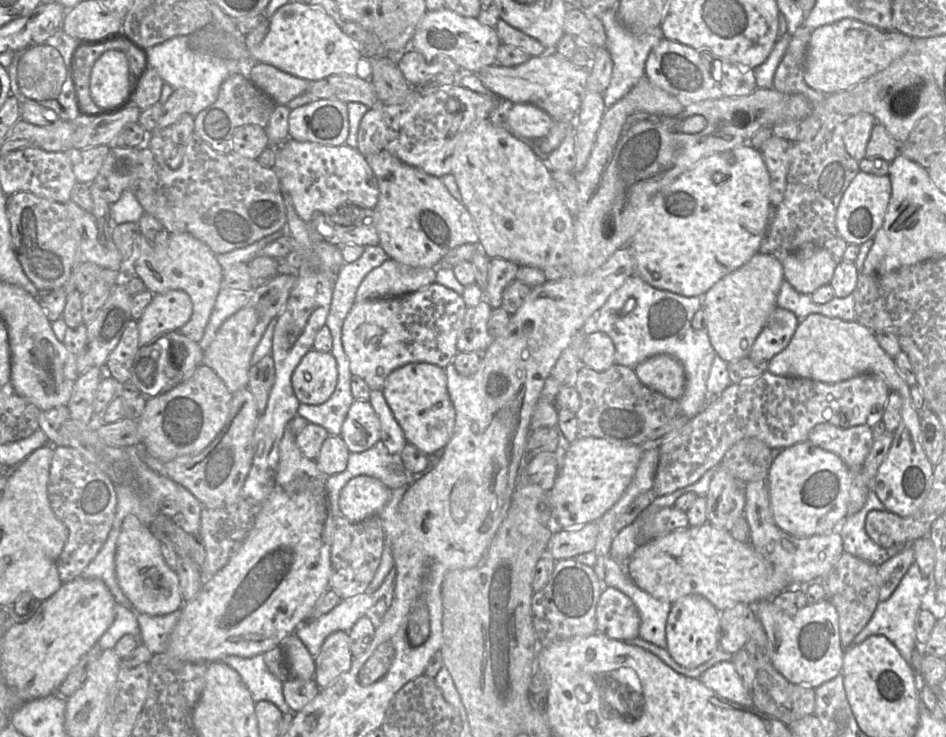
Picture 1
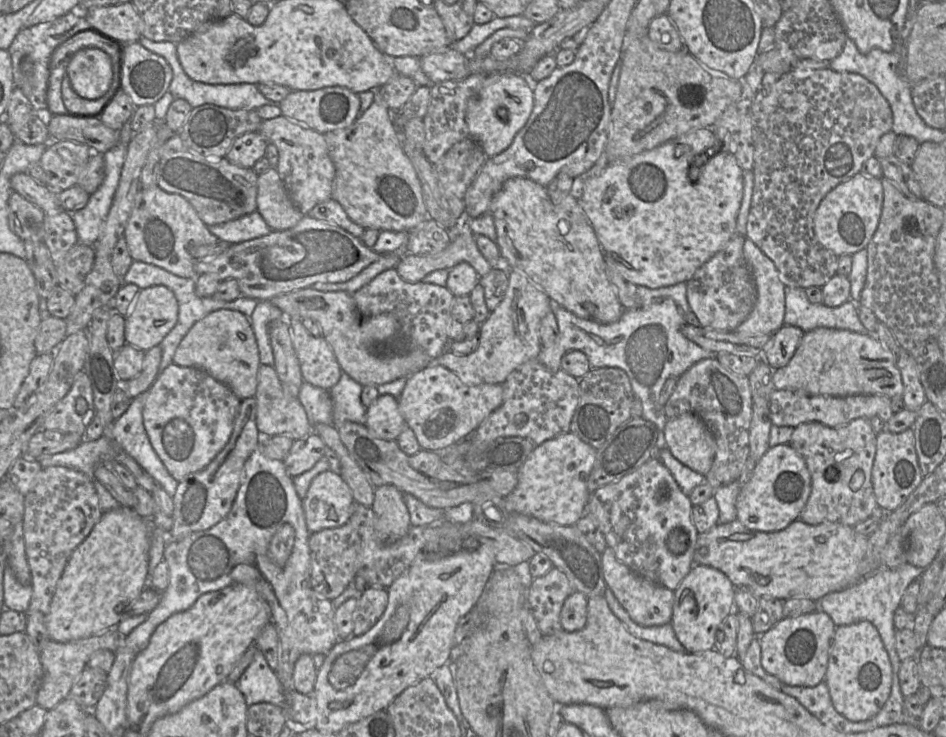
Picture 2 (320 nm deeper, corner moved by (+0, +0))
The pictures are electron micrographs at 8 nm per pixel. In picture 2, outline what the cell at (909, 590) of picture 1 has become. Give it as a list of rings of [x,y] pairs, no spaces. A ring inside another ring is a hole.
[[[908,563],[897,568],[881,568],[852,586],[826,594],[818,601],[819,609],[828,614],[836,626],[850,625],[862,620],[871,622],[877,628],[888,653],[892,674],[898,674],[901,660],[895,646],[894,612],[901,607],[907,587],[917,581],[924,570]]]

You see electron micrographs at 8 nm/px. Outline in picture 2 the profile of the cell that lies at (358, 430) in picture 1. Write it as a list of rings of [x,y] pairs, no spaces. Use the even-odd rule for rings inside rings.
[[[379,395],[366,408],[366,423],[368,430],[383,440],[394,440],[406,426],[399,412],[397,399],[391,395]]]

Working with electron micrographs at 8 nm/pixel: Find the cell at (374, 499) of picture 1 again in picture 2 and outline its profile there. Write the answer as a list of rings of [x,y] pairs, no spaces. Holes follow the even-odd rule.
[[[330,470],[318,474],[302,500],[310,533],[337,528],[350,518],[353,496],[342,477]]]

